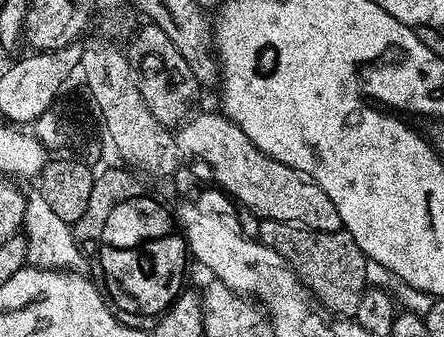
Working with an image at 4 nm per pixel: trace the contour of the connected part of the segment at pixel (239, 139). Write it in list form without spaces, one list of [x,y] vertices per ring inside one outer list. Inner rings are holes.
[[[223,112],[199,113],[175,130],[181,158],[193,157],[198,164],[204,165],[205,171],[217,181],[213,182],[245,210],[257,213],[257,218],[287,221],[306,229],[317,229],[319,233],[341,232],[338,207],[330,203],[330,195],[326,195],[322,187],[296,169],[286,167],[286,163],[278,163],[278,159],[270,159],[270,155],[258,151]]]

